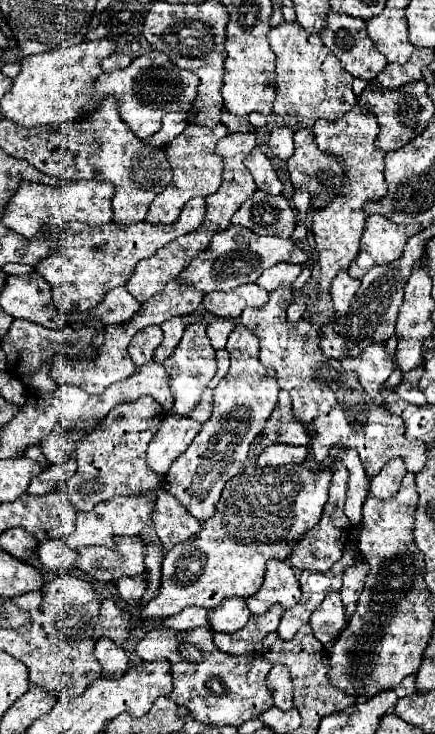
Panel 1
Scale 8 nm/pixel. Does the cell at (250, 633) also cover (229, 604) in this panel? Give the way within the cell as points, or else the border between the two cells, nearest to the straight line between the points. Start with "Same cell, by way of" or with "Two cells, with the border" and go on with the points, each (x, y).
Two cells, with the border (213, 632), (235, 633), (236, 631), (242, 629), (244, 625), (246, 625), (251, 615)

